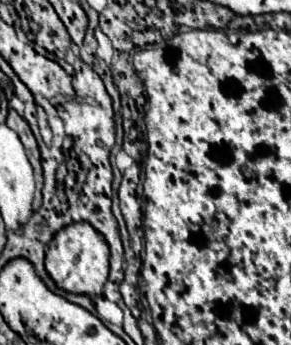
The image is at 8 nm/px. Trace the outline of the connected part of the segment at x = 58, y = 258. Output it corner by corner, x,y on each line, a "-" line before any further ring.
85,222
65,226
55,234
45,252
45,270
59,290
85,296
103,294
103,286
109,276
109,246
103,242
103,236

